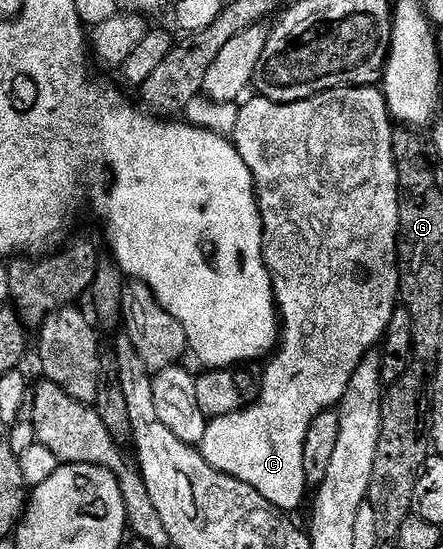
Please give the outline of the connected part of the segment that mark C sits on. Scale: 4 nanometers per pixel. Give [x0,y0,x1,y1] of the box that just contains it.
[200,86,400,512]

